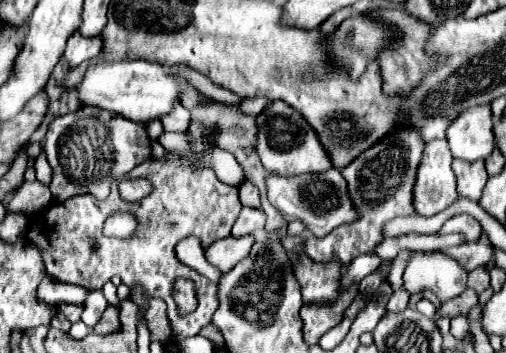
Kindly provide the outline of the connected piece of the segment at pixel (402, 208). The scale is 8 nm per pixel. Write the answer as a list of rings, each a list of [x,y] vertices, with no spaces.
[[[392,131],[384,141],[368,147],[360,157],[342,169],[342,177],[348,183],[348,193],[360,217],[348,225],[340,225],[326,237],[306,235],[306,253],[312,261],[328,263],[332,259],[352,261],[358,255],[372,255],[376,245],[384,241],[384,223],[398,215],[418,215],[412,209],[412,183],[416,183],[416,165],[420,165],[420,153],[424,153],[424,143],[418,133]]]

